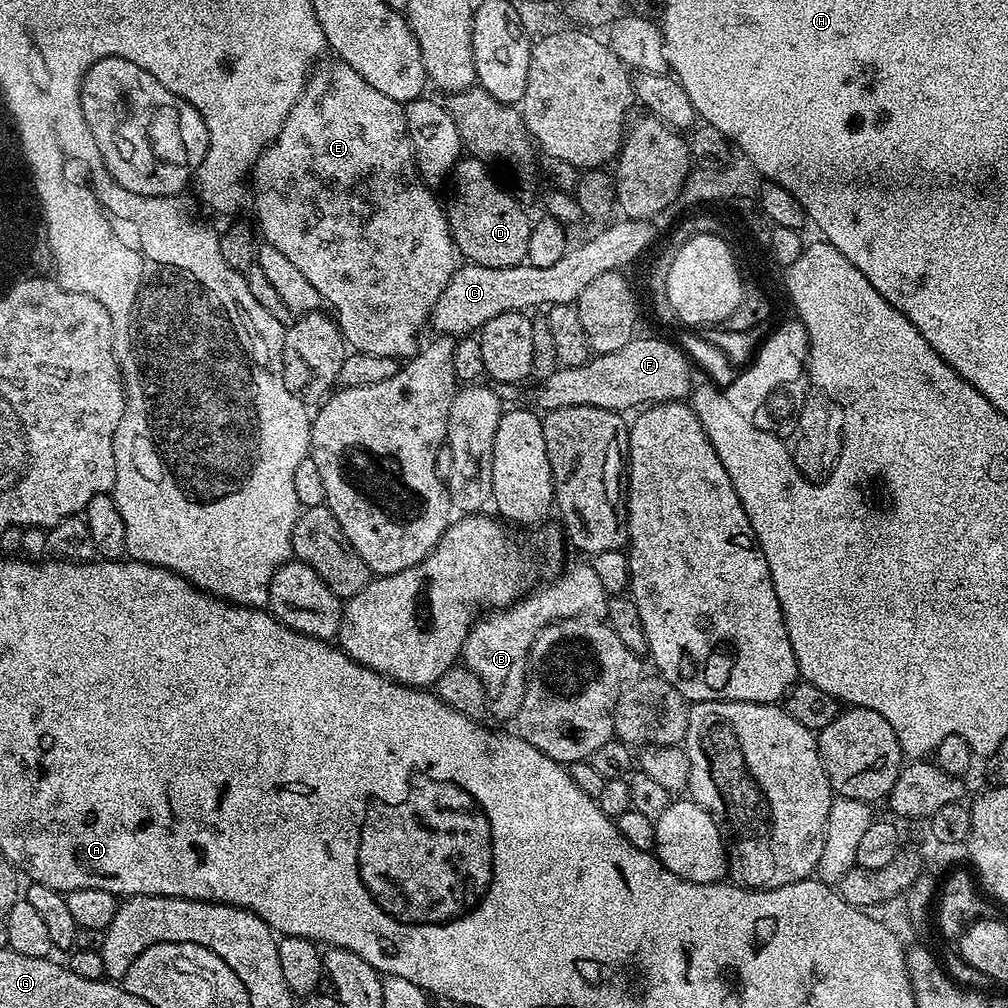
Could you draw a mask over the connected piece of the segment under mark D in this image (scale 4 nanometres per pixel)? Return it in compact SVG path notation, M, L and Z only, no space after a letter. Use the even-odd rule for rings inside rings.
M461 158L456 161L454 180L456 176L456 193L452 196L452 205L447 205L448 231L452 233L452 243L457 253L467 263L491 268L509 268L515 264L527 261L527 246L530 243L530 234L533 221L528 220L519 199L493 173L487 164L475 158Z

